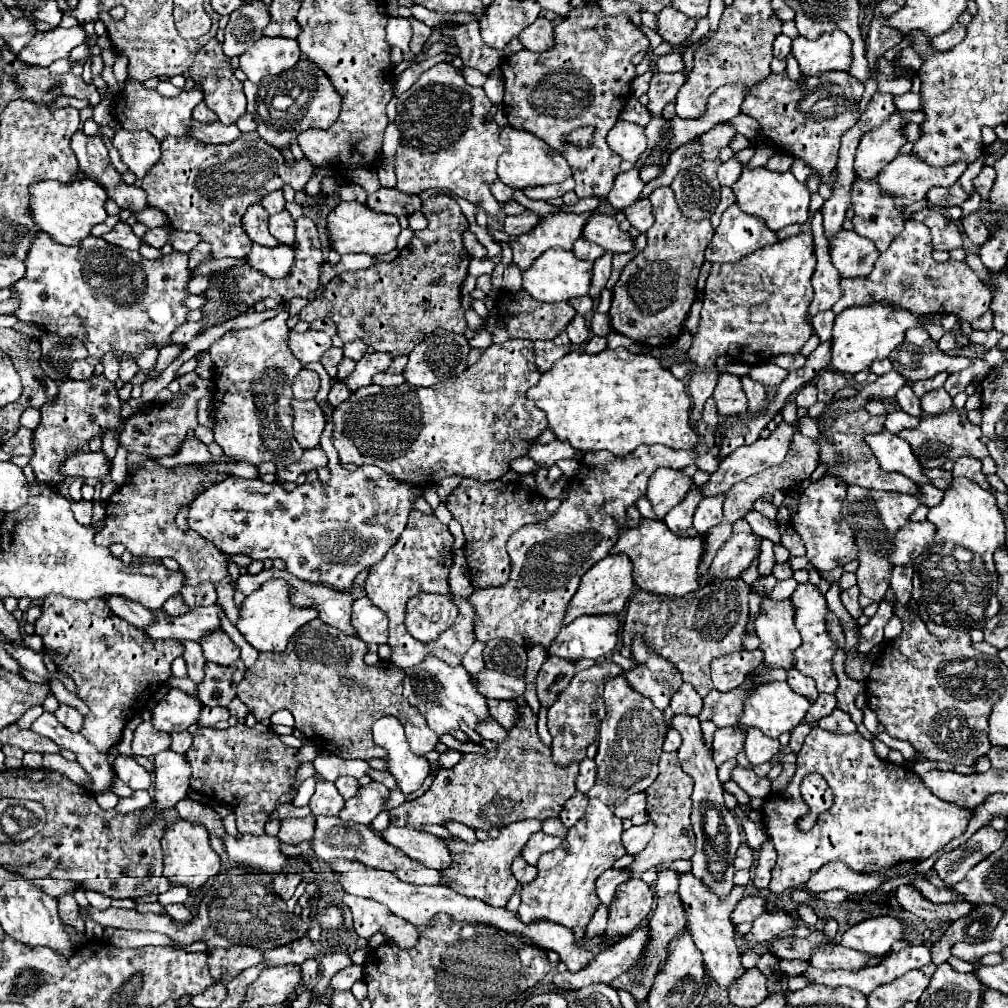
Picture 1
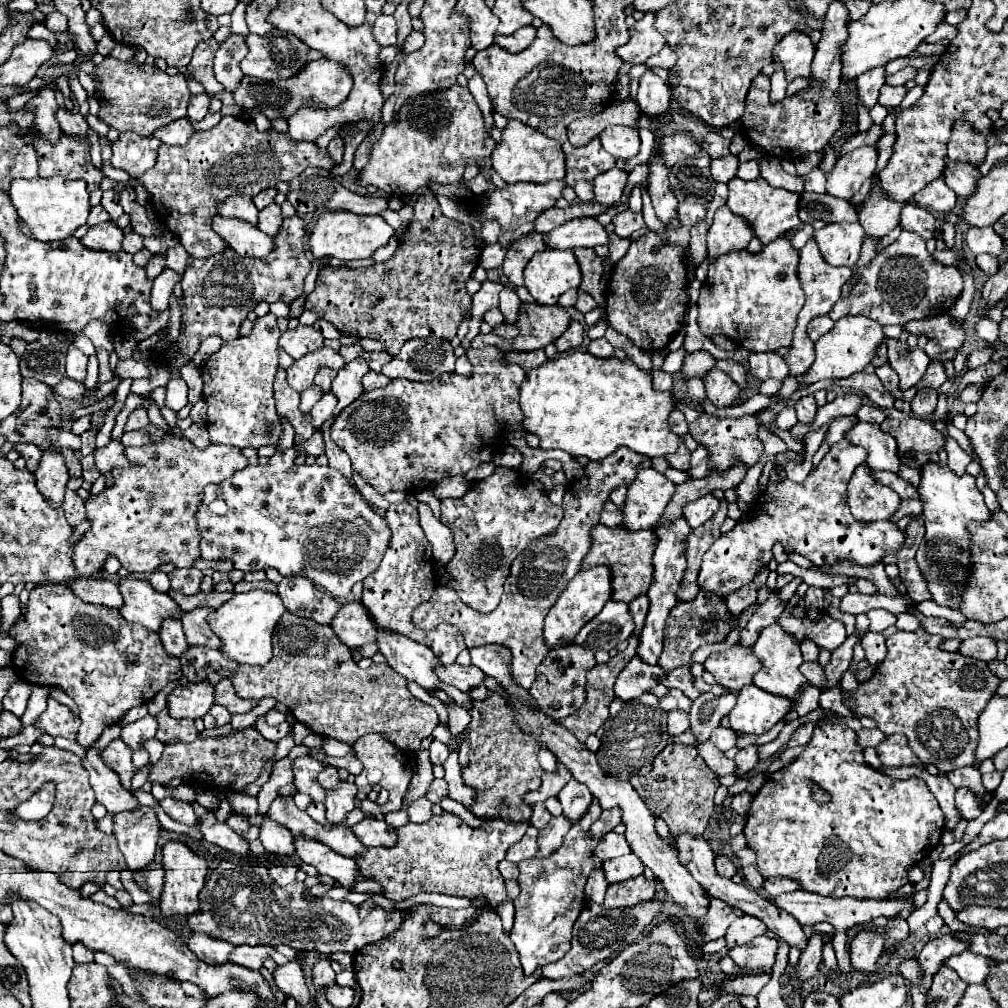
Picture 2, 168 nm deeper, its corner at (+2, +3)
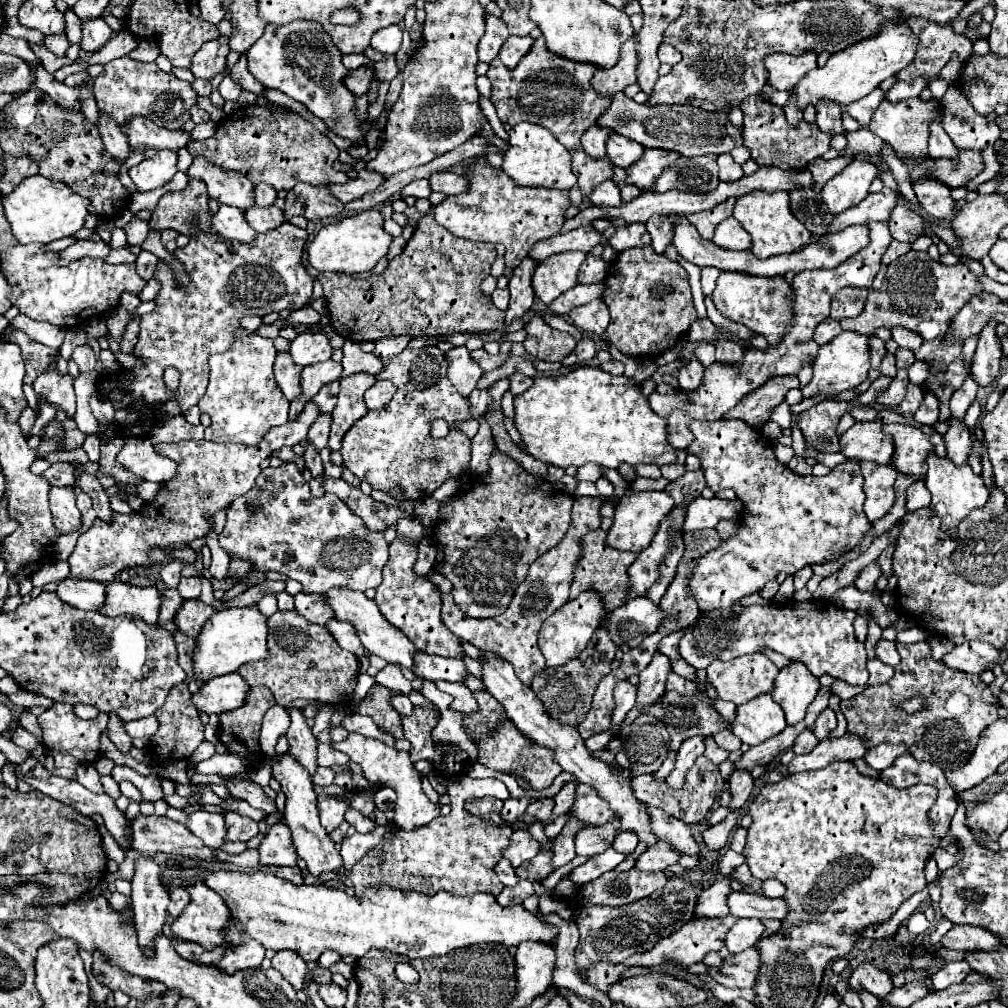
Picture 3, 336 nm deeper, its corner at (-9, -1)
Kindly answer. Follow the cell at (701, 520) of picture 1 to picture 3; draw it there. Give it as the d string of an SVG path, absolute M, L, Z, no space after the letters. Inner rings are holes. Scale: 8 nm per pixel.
M697 497L687 505L683 531L699 531L715 527L721 519L737 519L741 513L741 501L721 501L721 499L703 499Z

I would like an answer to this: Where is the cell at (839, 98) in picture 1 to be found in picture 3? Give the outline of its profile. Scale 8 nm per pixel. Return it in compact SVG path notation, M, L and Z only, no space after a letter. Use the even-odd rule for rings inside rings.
M759 95L745 97L745 101L741 101L741 109L745 115L743 145L751 151L751 159L761 167L775 165L781 169L787 169L787 167L803 169L809 161L821 157L829 149L831 137L827 133L821 133L817 125L807 125L805 121L801 121L797 127L791 127L785 119L783 109L761 101Z

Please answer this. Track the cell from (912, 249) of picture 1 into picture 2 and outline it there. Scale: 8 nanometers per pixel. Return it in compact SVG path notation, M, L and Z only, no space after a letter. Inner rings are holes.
M902 231L892 245L884 247L874 261L858 269L858 273L860 279L850 285L848 297L842 297L828 313L834 321L848 313L858 313L874 319L880 325L898 325L912 319L942 315L952 309L964 285L962 273L952 265L934 261L922 237L910 231Z

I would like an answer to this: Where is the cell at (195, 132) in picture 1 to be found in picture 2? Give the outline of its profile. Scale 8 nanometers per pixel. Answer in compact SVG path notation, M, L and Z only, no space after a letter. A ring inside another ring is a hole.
M184 117L178 121L172 121L170 125L154 131L154 137L158 137L162 143L168 145L186 145L186 141L196 133L196 129L192 127L192 123Z

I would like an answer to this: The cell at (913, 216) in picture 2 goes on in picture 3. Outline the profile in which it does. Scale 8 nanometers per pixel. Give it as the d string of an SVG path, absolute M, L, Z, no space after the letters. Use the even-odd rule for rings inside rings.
M895 205L893 213L889 217L889 231L891 237L897 241L913 241L923 235L925 221L905 205Z

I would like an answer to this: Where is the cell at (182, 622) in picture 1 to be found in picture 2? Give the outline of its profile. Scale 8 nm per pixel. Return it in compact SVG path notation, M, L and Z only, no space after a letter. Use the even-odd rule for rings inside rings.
M122 579L120 593L124 597L124 607L120 613L130 623L140 623L146 629L158 633L166 617L182 619L184 611L176 605L176 601L166 593L154 591L148 581Z

